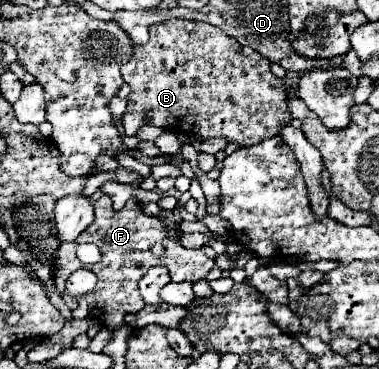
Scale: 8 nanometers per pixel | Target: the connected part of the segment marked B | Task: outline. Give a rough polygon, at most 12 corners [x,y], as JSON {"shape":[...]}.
{"shape":[[168,19],[134,45],[124,133],[250,147],[290,121],[270,61]]}

